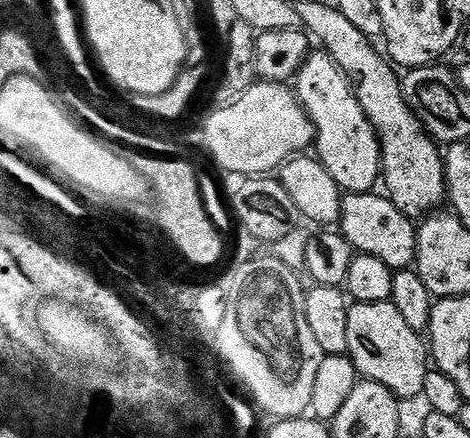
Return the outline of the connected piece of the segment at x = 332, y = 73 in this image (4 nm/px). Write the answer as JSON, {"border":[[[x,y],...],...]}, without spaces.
{"border":[[[309,52],[304,65],[295,75],[294,92],[296,100],[303,105],[305,113],[312,120],[315,156],[324,164],[326,171],[330,171],[330,175],[334,175],[334,183],[338,183],[345,194],[373,192],[382,177],[380,140],[376,137],[370,119],[366,119],[366,111],[362,111],[362,103],[358,103],[356,90],[352,88],[351,81],[341,71],[338,63],[329,53]]]}

